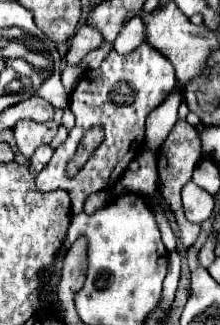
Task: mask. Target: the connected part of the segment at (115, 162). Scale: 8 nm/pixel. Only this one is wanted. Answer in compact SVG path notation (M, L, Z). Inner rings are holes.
M145 42L125 56L113 50L97 70L85 72L77 82L69 102L69 108L75 114L75 128L69 132L67 140L55 150L51 162L35 178L37 190L41 192L51 192L57 188L67 190L71 196L71 210L73 214L79 214L83 210L85 198L91 192L115 186L117 180L127 170L127 164L133 158L137 158L139 150L143 150L145 118L171 94L171 90L175 90L177 84L175 80L177 78L173 74L171 62L167 62L167 58L159 54L159 50L147 46ZM95 126L99 126L105 132L103 142L95 148L95 152L89 156L83 168L75 176L69 176L67 164L75 158L81 138Z

